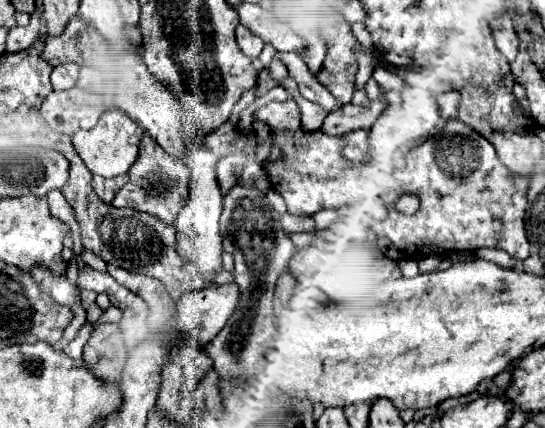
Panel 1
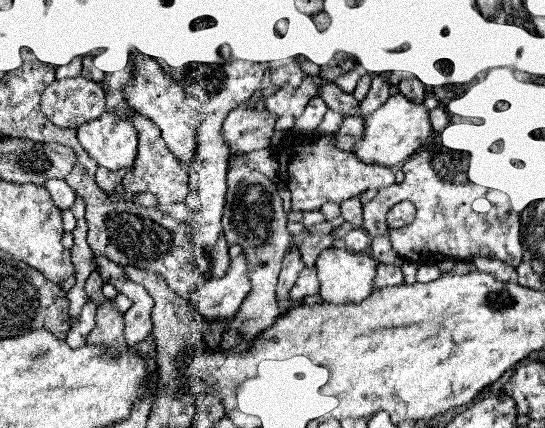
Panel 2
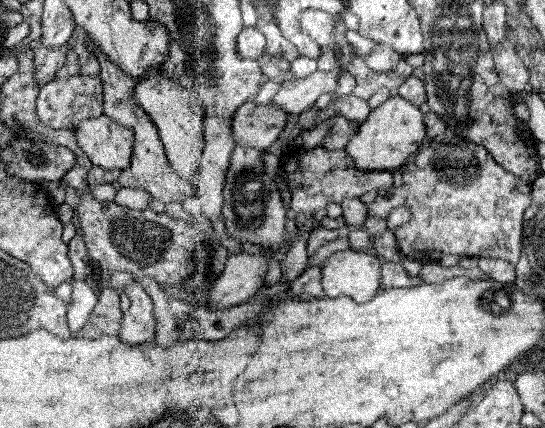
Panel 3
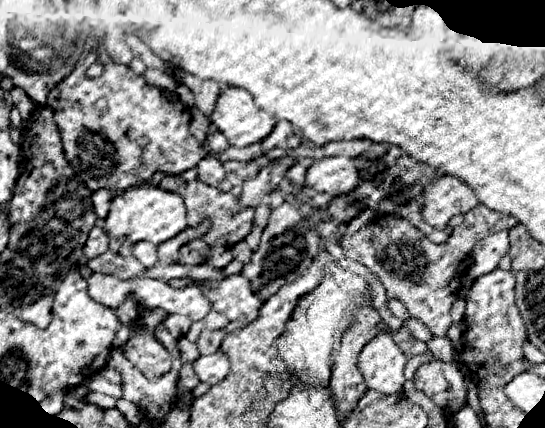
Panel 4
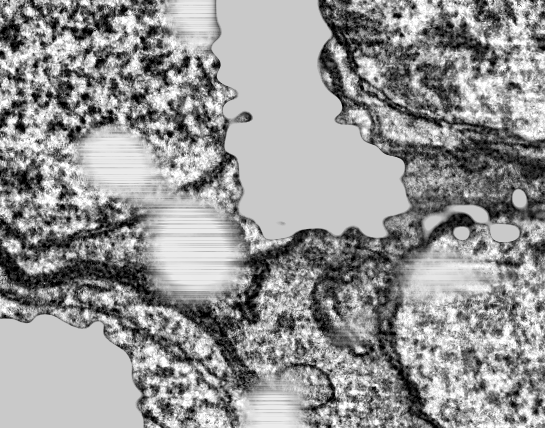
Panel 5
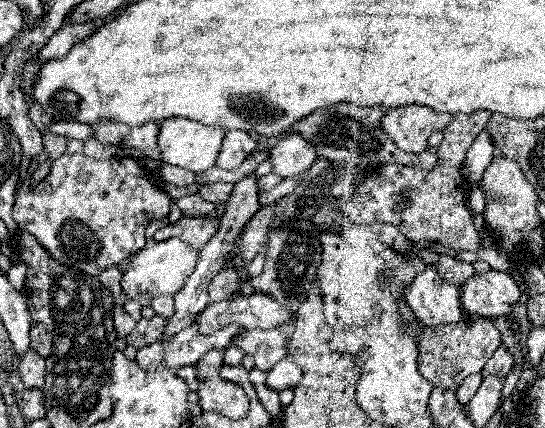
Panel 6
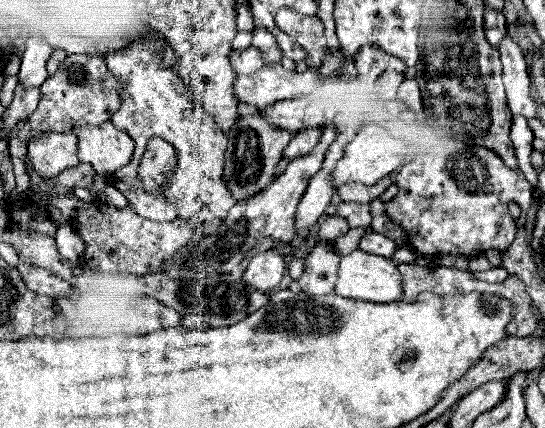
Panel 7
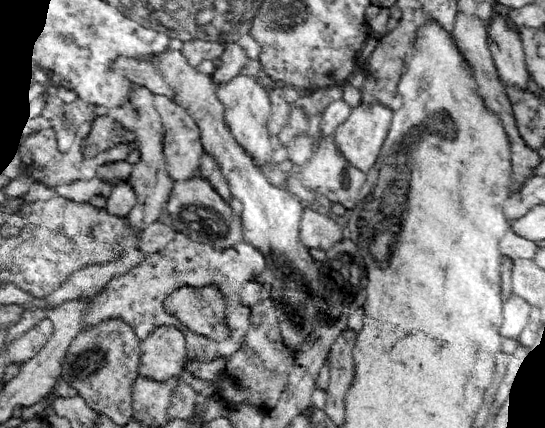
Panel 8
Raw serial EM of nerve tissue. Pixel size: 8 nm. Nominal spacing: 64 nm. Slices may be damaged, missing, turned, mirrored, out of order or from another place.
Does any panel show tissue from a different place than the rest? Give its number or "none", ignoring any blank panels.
5

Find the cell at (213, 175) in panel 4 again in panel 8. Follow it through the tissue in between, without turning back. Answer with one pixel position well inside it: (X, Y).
(297, 123)

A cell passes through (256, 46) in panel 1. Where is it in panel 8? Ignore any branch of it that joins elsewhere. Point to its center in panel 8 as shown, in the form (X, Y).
(123, 200)

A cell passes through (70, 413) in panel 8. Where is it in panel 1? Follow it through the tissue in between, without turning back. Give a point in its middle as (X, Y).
(61, 2)

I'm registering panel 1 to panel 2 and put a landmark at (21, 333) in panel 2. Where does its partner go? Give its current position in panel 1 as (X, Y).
(16, 341)

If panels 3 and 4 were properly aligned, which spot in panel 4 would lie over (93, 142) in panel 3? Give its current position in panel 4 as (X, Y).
(392, 372)

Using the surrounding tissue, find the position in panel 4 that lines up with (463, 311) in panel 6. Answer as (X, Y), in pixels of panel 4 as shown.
(405, 387)

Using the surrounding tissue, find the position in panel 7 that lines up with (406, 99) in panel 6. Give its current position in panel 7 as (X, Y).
(151, 341)

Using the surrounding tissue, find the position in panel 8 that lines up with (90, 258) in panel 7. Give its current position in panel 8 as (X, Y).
(265, 402)

